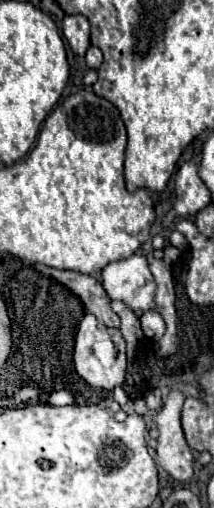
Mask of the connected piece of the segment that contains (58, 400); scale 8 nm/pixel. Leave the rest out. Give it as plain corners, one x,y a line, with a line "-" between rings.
65,390
54,391
50,397
48,397
48,403
55,406
67,406
74,403
74,397

